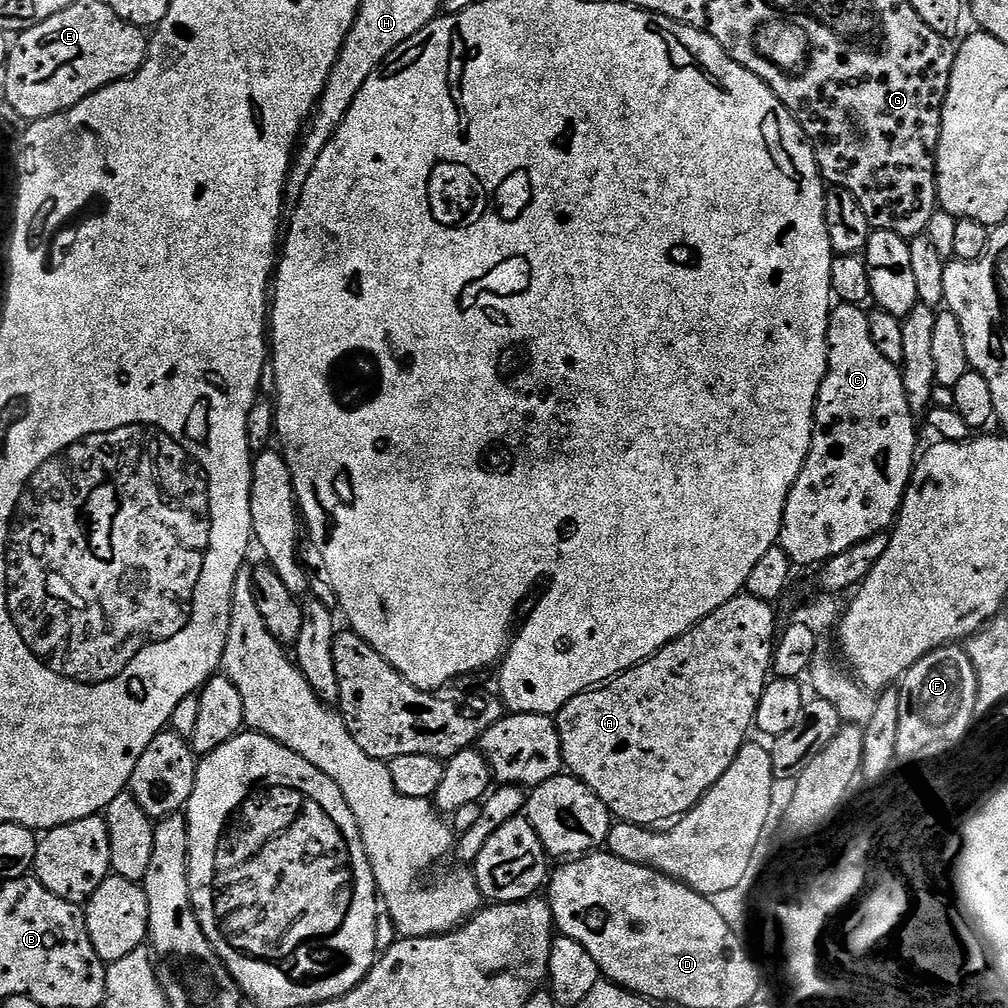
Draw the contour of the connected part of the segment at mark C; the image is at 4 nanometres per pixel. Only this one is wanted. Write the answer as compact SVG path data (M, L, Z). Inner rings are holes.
M837 303L828 319L828 373L825 374L822 386L818 390L816 416L812 420L812 445L808 451L806 462L788 495L778 541L779 547L784 548L788 557L792 559L793 565L813 564L813 566L819 566L825 564L830 558L850 550L850 546L858 546L860 542L879 532L888 532L895 525L896 518L900 514L900 504L904 501L904 492L912 480L912 470L918 459L916 424L918 424L917 417L913 416L906 400L906 389L903 386L901 369L894 362L890 362L890 358L884 357L878 350L878 346L874 346L874 341L870 339L868 312L859 304Z

